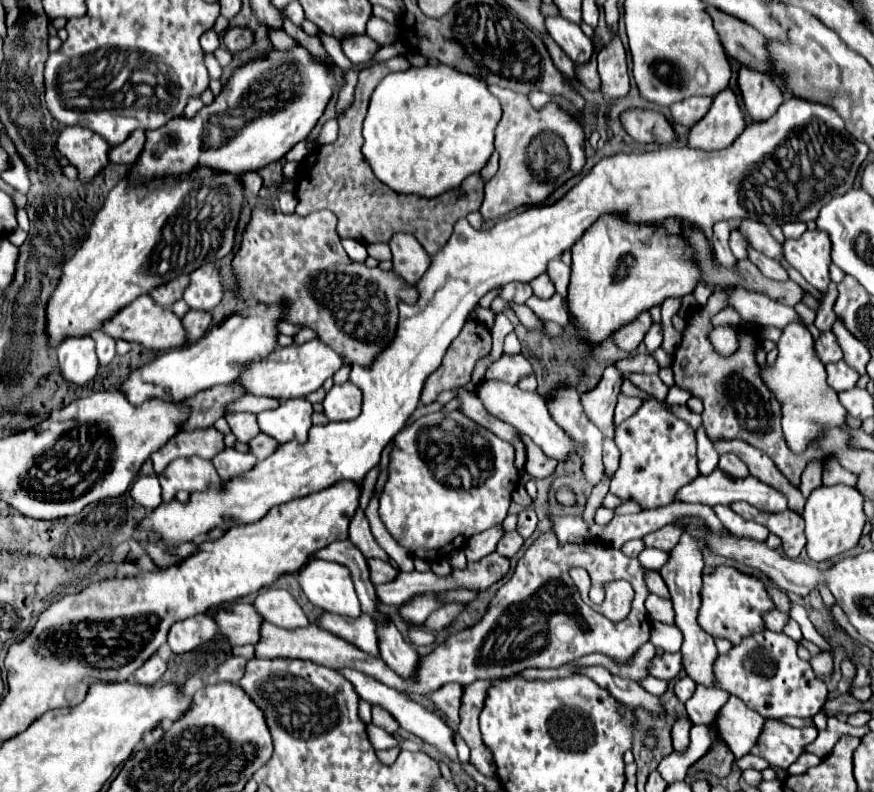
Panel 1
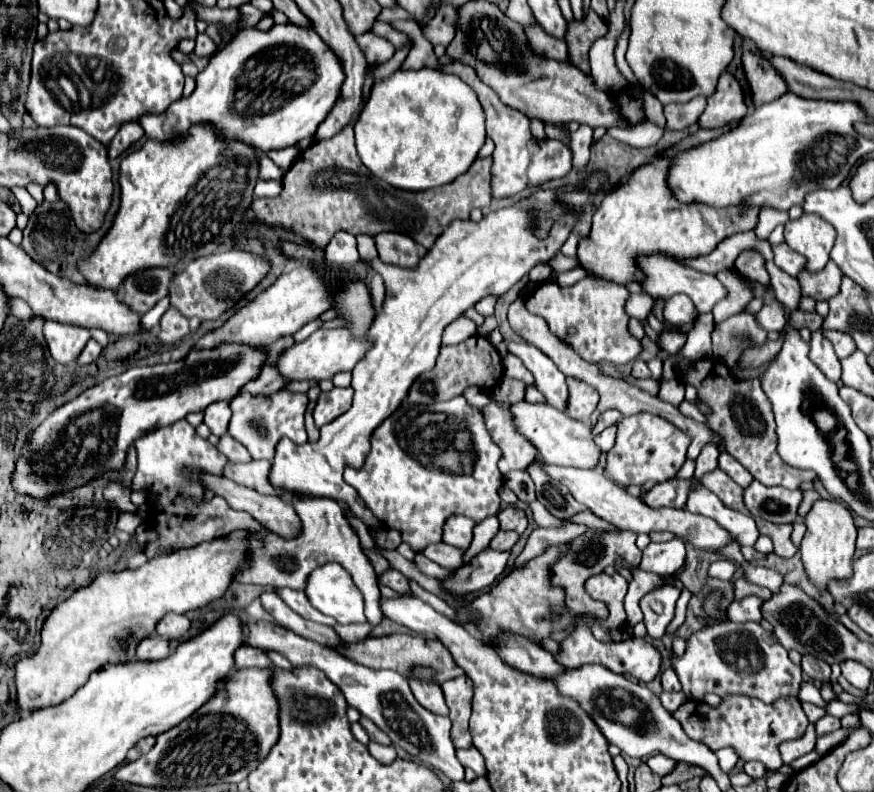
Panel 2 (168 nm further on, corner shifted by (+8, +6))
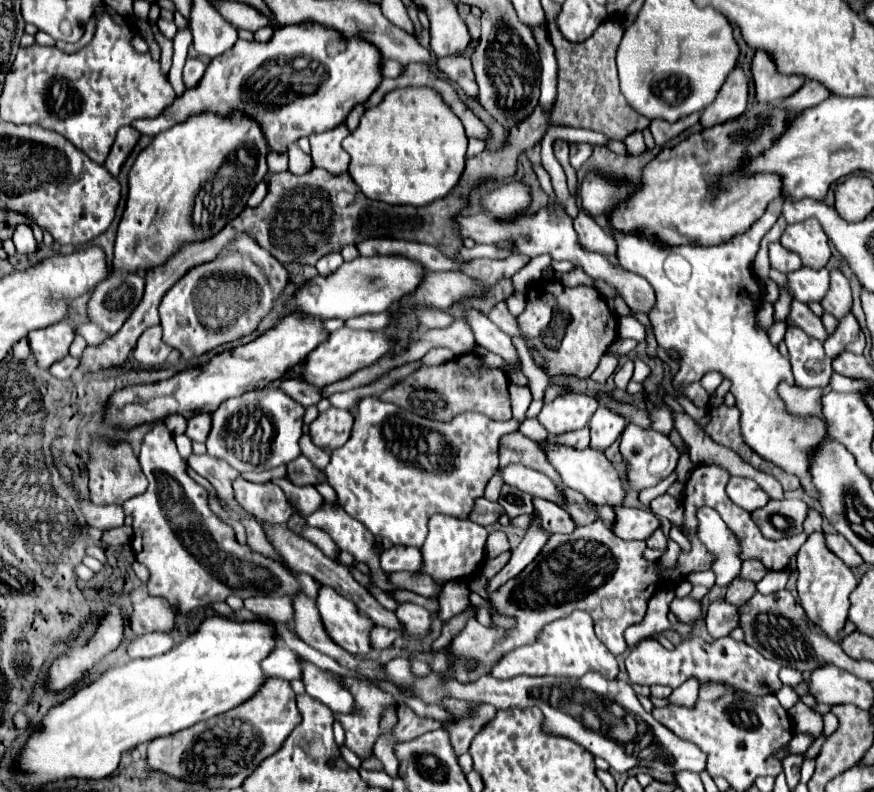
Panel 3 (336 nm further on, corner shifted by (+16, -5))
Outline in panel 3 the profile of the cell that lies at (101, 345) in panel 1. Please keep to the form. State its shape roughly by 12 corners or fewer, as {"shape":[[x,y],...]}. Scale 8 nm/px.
{"shape":[[64,356],[48,372],[54,378],[68,380],[76,370],[76,360]]}

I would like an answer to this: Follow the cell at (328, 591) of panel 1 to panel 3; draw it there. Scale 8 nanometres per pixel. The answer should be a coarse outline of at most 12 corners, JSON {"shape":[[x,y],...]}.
{"shape":[[322,586],[324,628],[354,656],[372,652],[374,622],[352,600]]}

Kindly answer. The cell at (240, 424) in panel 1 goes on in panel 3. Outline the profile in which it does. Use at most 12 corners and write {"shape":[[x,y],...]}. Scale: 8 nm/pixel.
{"shape":[[210,414],[188,418],[186,436],[192,442],[206,442]]}

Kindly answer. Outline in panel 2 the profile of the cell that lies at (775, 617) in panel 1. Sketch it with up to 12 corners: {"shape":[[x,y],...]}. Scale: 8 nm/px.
{"shape":[[762,599],[728,605],[730,621],[762,621]]}

